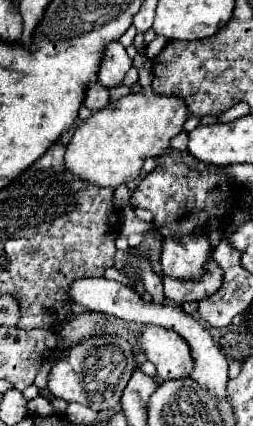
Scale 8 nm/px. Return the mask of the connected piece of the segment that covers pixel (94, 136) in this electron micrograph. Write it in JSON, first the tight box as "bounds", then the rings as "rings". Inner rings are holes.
{"bounds":[66,87,188,187],"rings":[[[144,87],[140,93],[130,93],[106,109],[92,113],[72,135],[66,147],[66,167],[100,187],[118,187],[140,175],[148,157],[160,157],[170,151],[170,139],[176,137],[188,119],[188,107],[180,97],[166,97]]]}

